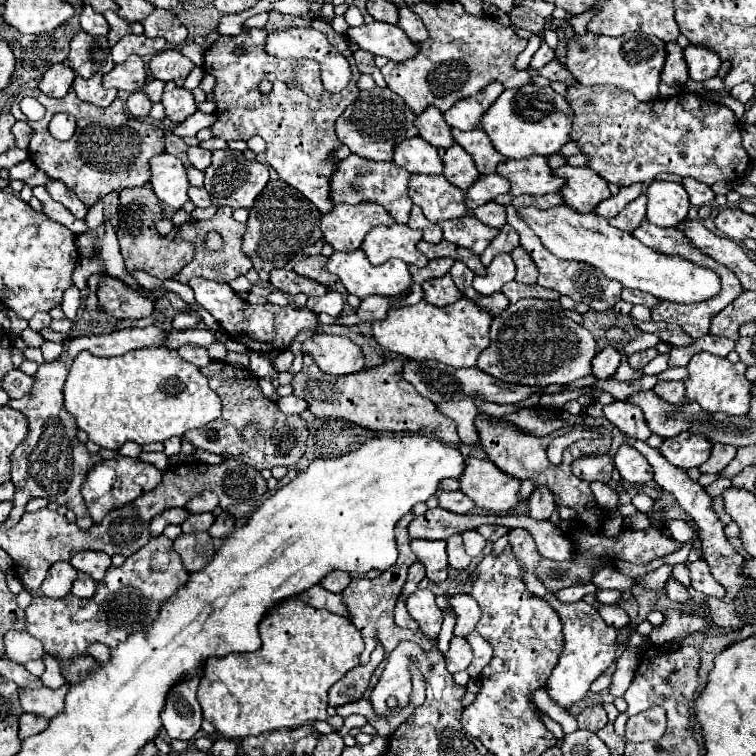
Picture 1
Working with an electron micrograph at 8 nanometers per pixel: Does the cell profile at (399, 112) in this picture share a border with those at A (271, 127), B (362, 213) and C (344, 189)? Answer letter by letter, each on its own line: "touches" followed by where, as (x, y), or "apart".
A: touches (340, 115)
B: apart
C: touches (370, 159)

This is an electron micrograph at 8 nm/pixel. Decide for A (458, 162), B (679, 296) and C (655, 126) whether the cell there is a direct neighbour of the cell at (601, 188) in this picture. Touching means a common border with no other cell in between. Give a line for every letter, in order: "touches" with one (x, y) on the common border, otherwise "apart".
A: apart
B: touches (576, 210)
C: touches (597, 173)

